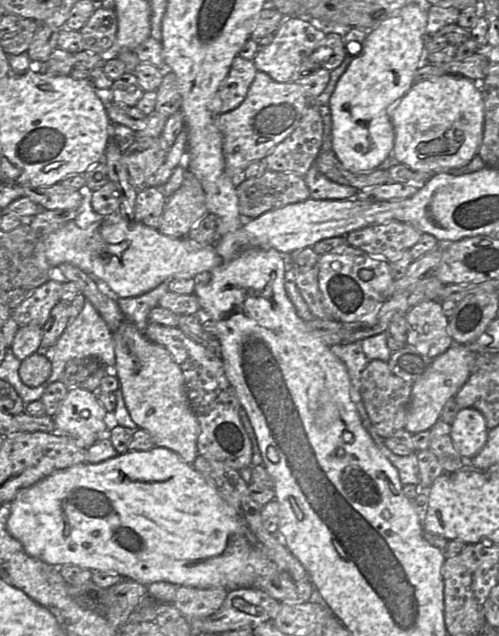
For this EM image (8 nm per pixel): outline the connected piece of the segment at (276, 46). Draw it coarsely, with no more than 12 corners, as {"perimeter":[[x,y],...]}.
{"perimeter":[[285,17],[253,59],[277,82],[297,82],[322,67],[311,55],[326,34]]}

